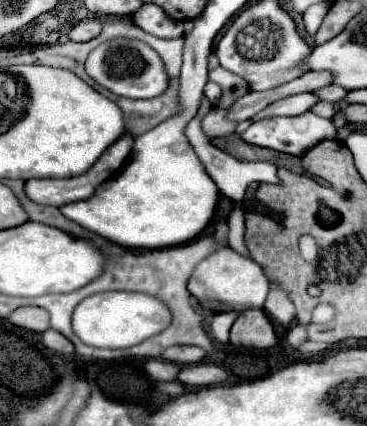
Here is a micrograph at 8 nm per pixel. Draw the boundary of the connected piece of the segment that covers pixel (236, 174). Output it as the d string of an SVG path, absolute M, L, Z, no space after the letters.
M204 96L196 116L190 120L190 124L188 124L188 128L186 128L186 136L188 136L188 140L190 140L192 148L194 148L194 152L198 154L202 166L206 168L208 176L210 176L210 178L214 180L214 184L218 186L220 194L224 194L226 198L234 200L234 202L236 202L236 208L242 208L242 198L244 198L244 194L246 194L246 186L248 186L248 184L252 184L252 182L270 182L270 184L276 184L276 182L278 182L276 166L274 166L272 162L264 162L264 160L258 160L258 162L240 162L240 160L232 158L230 154L226 154L226 152L214 148L212 142L206 140L206 136L204 136L204 132L202 132L201 128L202 119L211 108L211 103Z

